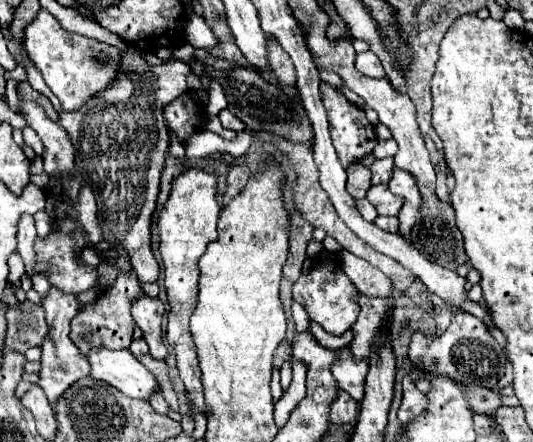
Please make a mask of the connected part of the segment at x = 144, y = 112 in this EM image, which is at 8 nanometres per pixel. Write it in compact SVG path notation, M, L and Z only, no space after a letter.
M129 46L121 54L121 68L115 84L74 112L62 109L59 99L49 92L47 84L31 62L25 62L25 72L27 82L49 98L58 112L59 124L67 130L75 146L77 170L97 196L97 216L101 220L105 240L113 248L121 246L127 250L131 266L141 284L157 282L159 264L151 252L151 214L155 210L159 176L165 166L165 152L169 146L163 108L189 90L189 64L173 58L165 64L151 66L143 60L141 50Z

